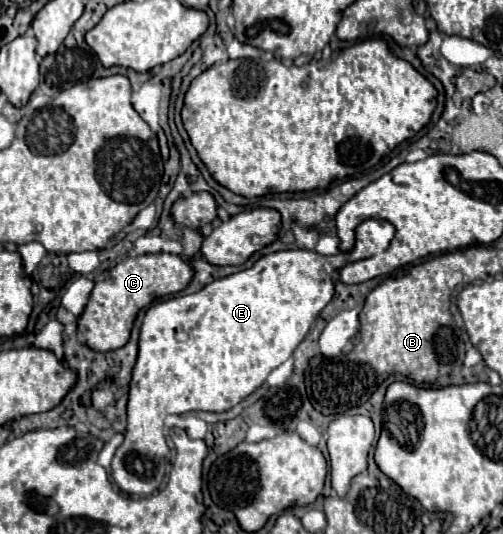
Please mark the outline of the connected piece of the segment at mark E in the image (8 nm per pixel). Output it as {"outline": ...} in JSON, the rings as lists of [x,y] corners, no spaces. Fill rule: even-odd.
{"outline":[[[365,220],[357,226],[357,240],[351,252],[341,252],[335,256],[321,256],[313,250],[281,250],[261,256],[251,268],[237,274],[213,280],[203,290],[195,294],[177,296],[151,306],[143,318],[139,334],[137,364],[133,368],[127,416],[129,424],[125,430],[125,440],[117,448],[111,468],[113,480],[127,494],[147,496],[153,494],[163,478],[171,456],[171,450],[163,436],[163,420],[167,414],[185,414],[193,410],[225,412],[255,392],[269,372],[283,364],[293,350],[307,336],[311,324],[319,312],[333,298],[331,268],[343,268],[345,264],[375,256],[391,244],[395,228],[387,220]]]}

